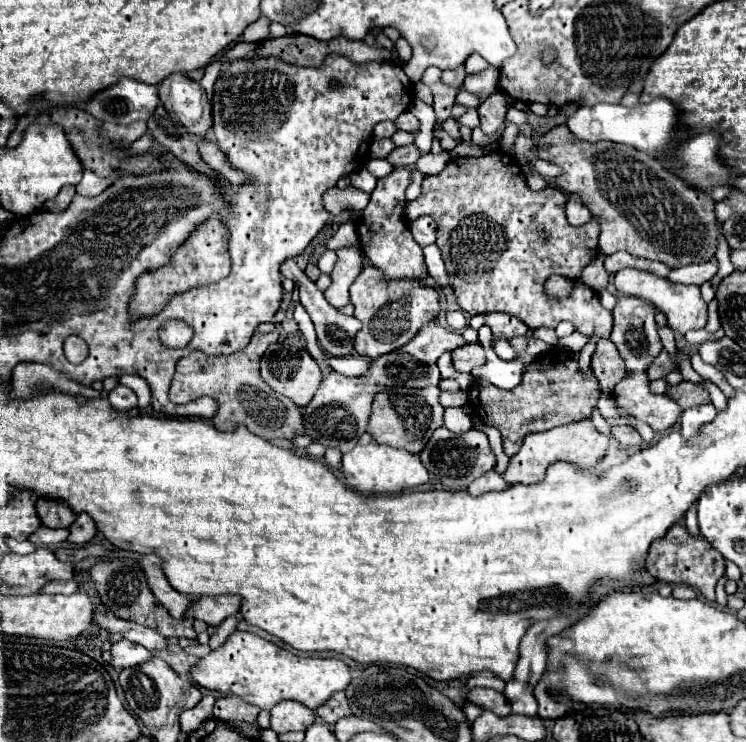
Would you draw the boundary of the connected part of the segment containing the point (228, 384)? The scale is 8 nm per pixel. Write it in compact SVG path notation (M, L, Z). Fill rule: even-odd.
M255 331L249 345L233 355L211 357L201 351L189 353L177 363L177 371L169 389L169 399L175 403L189 403L191 399L203 395L213 397L219 403L219 411L211 421L219 431L235 431L239 425L245 425L253 435L259 435L267 441L293 439L295 435L301 435L303 425L299 407L287 397L273 391L259 375L259 359L267 351L267 347L277 341L277 337L277 331Z

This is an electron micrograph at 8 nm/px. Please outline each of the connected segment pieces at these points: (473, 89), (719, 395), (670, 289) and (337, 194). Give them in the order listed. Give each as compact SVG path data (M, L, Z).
M489 67L479 75L467 75L463 89L477 95L479 103L483 103L497 91L497 83L499 83L499 71L495 67Z
M703 379L703 387L709 391L709 395L711 395L711 403L715 405L715 409L721 411L721 407L727 403L727 397L723 395L723 391L721 391L713 381L709 381L709 379Z
M621 269L615 273L615 287L619 293L625 295L633 295L633 297L641 297L645 301L649 301L655 309L659 309L665 317L667 323L673 331L677 333L687 333L689 329L703 329L705 321L707 321L707 305L701 299L699 287L697 285L683 285L683 283L673 283L665 277L657 277L651 271L641 271L641 269Z
M333 187L325 193L323 197L323 203L325 203L325 209L331 213L331 215L341 215L345 211L361 211L367 207L369 203L369 195L355 189L355 187L345 187L345 189L339 189L339 187Z

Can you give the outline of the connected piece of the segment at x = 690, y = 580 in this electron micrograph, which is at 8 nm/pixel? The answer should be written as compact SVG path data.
M677 523L663 539L651 543L647 557L647 571L655 579L671 585L691 585L699 589L707 601L715 601L715 583L725 573L725 559L705 539L691 537L685 529L685 523Z

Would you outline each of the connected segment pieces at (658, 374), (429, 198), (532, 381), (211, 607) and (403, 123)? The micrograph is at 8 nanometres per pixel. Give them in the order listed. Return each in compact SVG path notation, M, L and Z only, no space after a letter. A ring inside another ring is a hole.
M663 351L663 353L661 353L659 357L655 357L655 361L649 365L647 377L649 377L649 379L661 379L661 377L665 377L671 369L677 369L677 363L673 363L671 357Z
M491 151L483 157L455 157L447 163L447 167L437 175L425 175L421 197L407 203L405 219L413 223L421 215L429 215L437 223L437 245L443 253L447 273L457 297L457 303L463 311L471 315L501 311L519 317L529 329L539 327L557 327L561 321L569 321L575 325L575 331L587 335L589 339L609 339L613 317L601 303L595 291L585 285L577 285L577 289L563 301L549 301L543 293L543 281L549 275L565 275L579 279L581 269L599 253L597 237L599 223L591 219L587 225L573 227L565 217L567 197L563 191L555 187L547 187L543 191L531 191L525 183L523 171L517 169L513 157L503 151ZM475 215L483 215L485 219L499 225L499 229L481 229Z
M551 351L553 357L543 357L533 361L523 373L521 383L515 389L499 389L487 383L473 383L469 387L469 405L481 417L485 425L497 427L503 437L503 451L507 455L515 455L521 449L525 435L547 431L551 427L569 423L571 419L589 417L591 409L597 405L599 387L591 375L577 371L577 355L575 359L567 351Z
M211 595L211 597L195 597L195 605L187 611L185 617L201 619L207 625L217 627L227 617L237 615L241 609L239 595Z
M405 111L403 115L399 115L399 119L397 119L395 123L397 123L399 129L405 129L405 131L409 131L409 133L417 133L419 127L421 127L421 123L417 121L417 117L415 117L411 111Z

